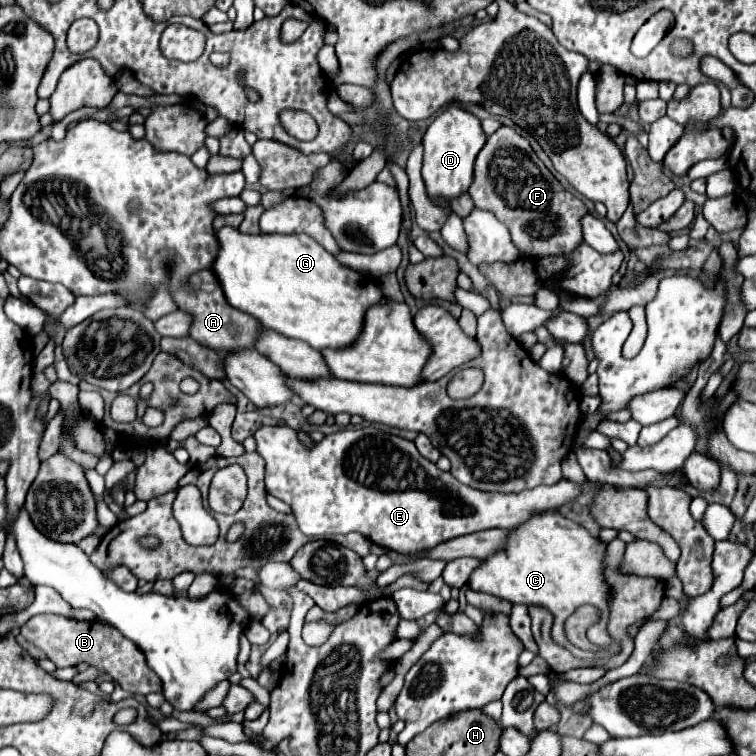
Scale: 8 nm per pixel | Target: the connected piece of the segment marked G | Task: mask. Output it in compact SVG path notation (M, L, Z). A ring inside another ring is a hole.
M222 227L216 231L218 253L212 263L212 271L224 291L228 305L258 319L264 327L278 331L284 337L306 341L314 349L324 345L348 345L356 333L360 333L360 317L372 301L380 299L378 283L358 271L340 265L322 245L308 235L280 235L280 233L256 233L248 235L236 227Z

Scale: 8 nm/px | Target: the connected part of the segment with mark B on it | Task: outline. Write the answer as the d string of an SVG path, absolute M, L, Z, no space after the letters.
M42 613L34 615L22 627L22 635L30 643L40 647L56 667L76 667L78 663L88 663L98 669L104 669L124 691L132 695L148 695L162 691L160 677L156 677L152 669L148 669L140 649L122 633L118 633L118 629L112 629L106 623L74 621L68 617L58 617L54 613Z

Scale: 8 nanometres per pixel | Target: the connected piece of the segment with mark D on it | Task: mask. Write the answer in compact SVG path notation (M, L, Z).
M450 103L426 129L422 137L424 147L424 167L422 177L426 183L428 197L434 201L436 197L452 199L464 191L468 191L472 183L472 167L478 151L486 143L486 133L482 131L480 119L466 111L460 103Z

